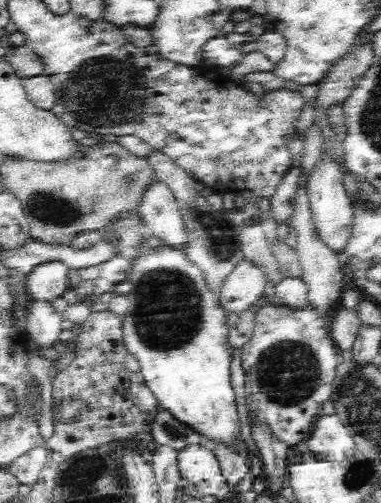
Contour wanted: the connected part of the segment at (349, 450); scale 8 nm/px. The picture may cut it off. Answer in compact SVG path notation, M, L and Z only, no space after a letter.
M322 414L307 439L310 450L324 461L344 461L354 453L354 439L338 414Z

